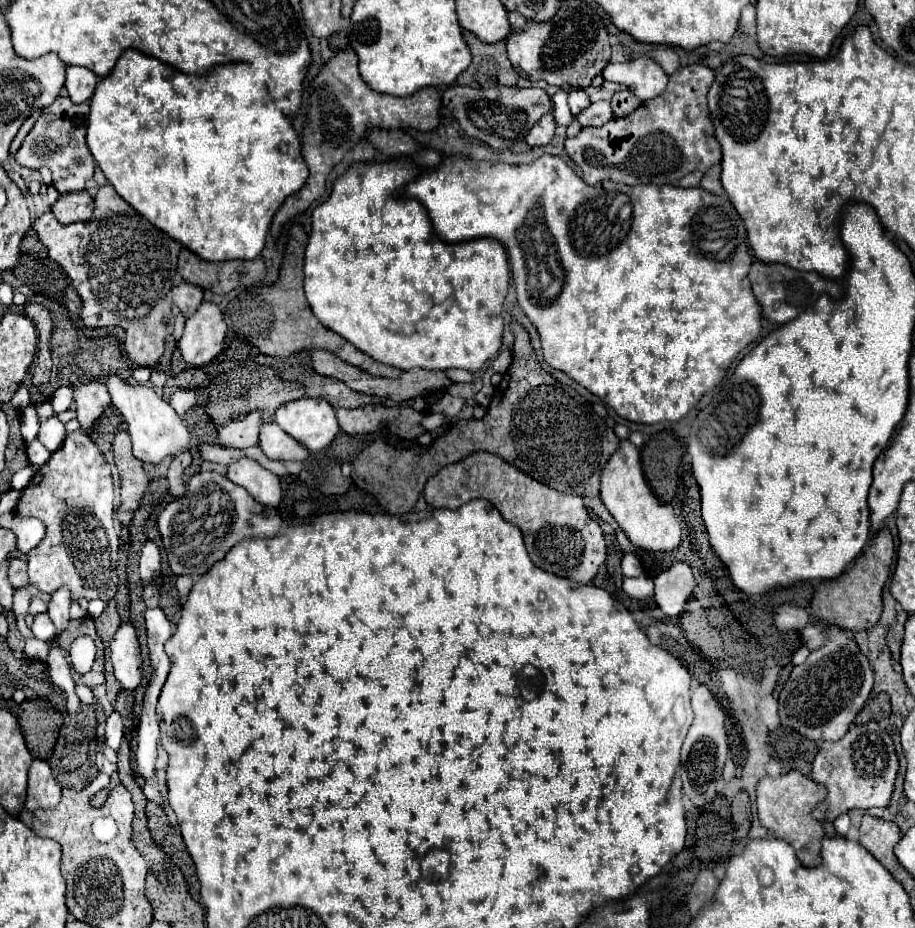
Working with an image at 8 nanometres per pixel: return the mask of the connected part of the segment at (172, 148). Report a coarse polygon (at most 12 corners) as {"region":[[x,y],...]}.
{"region":[[125,50],[91,98],[109,184],[205,262],[255,260],[309,178],[243,62]]}

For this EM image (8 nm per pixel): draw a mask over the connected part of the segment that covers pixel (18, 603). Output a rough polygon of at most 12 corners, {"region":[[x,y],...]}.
{"region":[[25,588],[13,594],[13,614],[25,622],[31,604],[31,594]]}

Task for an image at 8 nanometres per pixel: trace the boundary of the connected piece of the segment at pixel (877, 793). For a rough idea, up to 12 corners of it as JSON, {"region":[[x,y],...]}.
{"region":[[877,722],[821,742],[815,818],[889,806],[899,758]]}

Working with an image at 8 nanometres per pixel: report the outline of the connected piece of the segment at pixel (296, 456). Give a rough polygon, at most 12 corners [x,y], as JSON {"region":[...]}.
{"region":[[275,422],[261,426],[259,448],[271,460],[305,460],[309,450]]}

